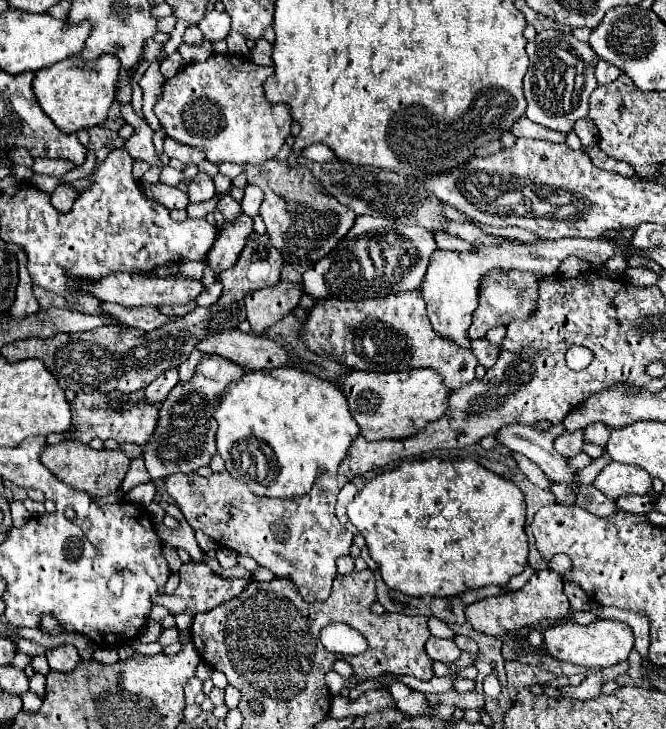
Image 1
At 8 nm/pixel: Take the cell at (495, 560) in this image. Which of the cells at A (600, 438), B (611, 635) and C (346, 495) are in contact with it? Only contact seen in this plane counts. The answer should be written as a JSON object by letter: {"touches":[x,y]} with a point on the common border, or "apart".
{"A":"apart","B":"apart","C":{"touches":[348,504]}}

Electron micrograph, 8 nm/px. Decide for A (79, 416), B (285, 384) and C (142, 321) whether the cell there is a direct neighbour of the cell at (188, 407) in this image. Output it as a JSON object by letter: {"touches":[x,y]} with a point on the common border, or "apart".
{"A":{"touches":[155,427]},"B":{"touches":[215,409]},"C":"apart"}

